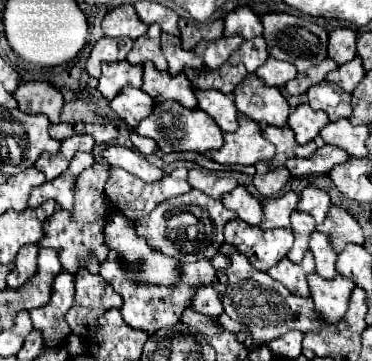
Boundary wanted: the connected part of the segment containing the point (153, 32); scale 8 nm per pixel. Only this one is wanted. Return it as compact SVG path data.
M149 25L149 31L143 37L135 39L133 49L127 55L127 61L133 65L141 65L143 61L151 61L153 65L157 65L157 69L167 69L167 61L161 53L161 47L159 47L159 35L161 35L159 25Z

